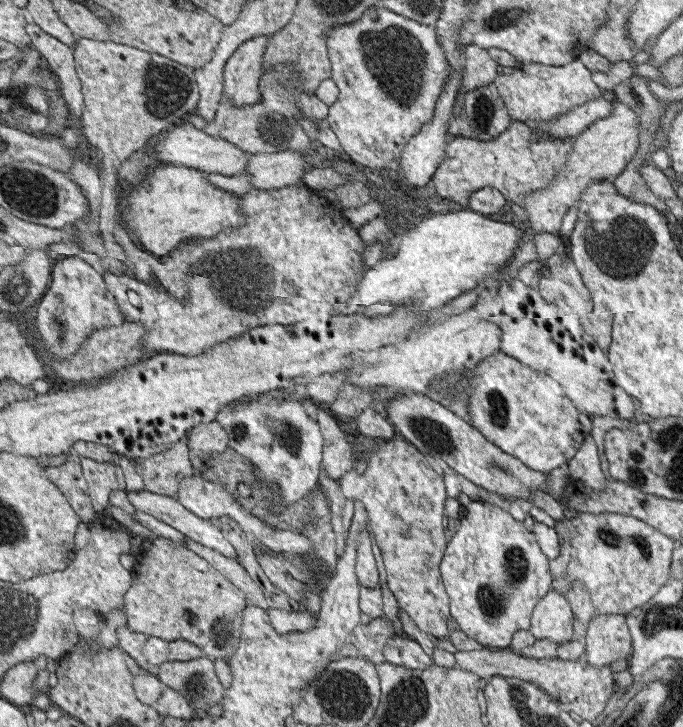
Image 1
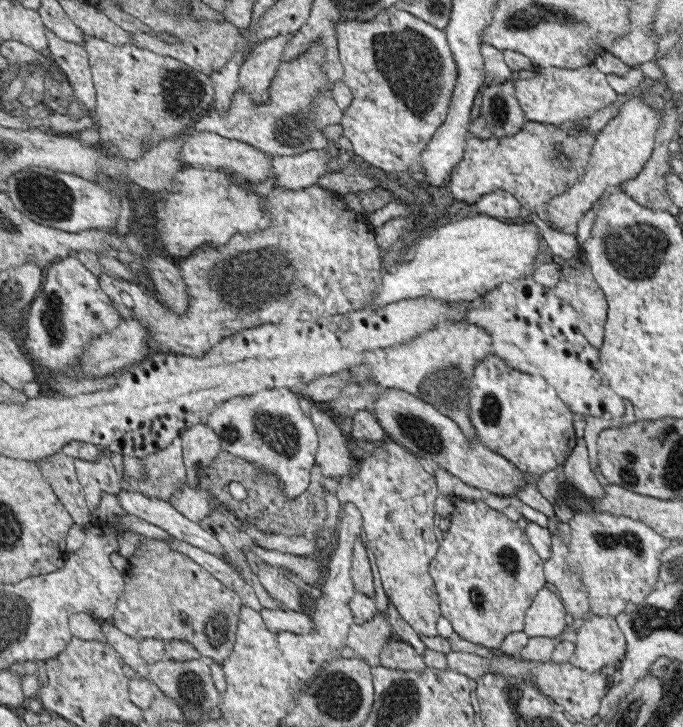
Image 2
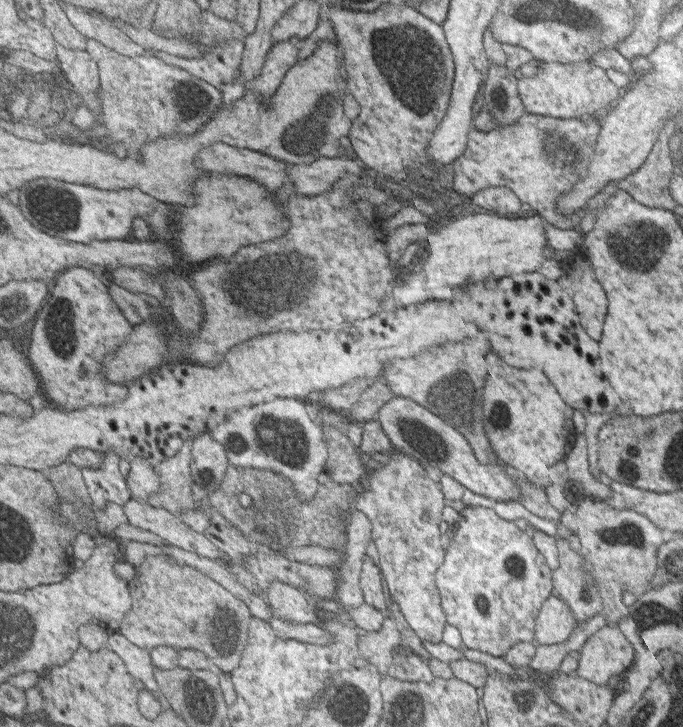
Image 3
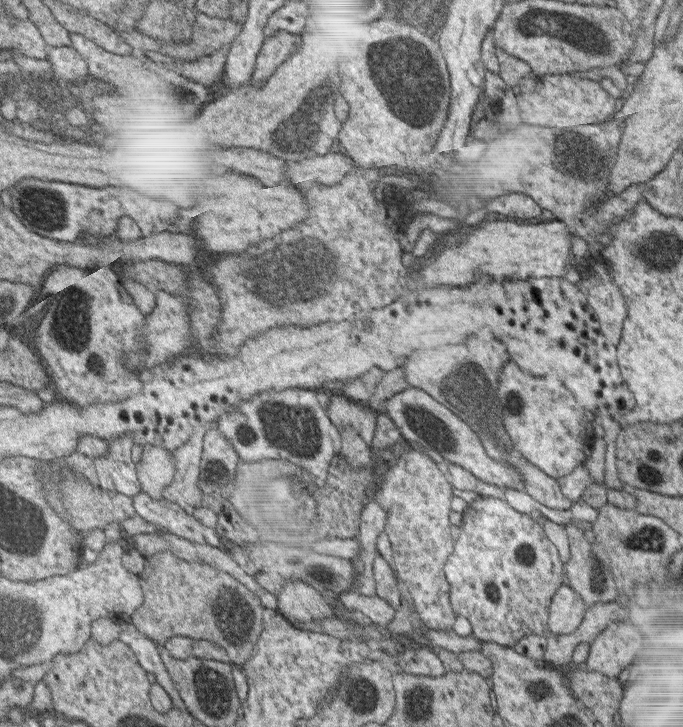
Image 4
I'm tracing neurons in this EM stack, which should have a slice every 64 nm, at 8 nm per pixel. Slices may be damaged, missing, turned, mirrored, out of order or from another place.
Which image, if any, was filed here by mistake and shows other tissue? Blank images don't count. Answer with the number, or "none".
none

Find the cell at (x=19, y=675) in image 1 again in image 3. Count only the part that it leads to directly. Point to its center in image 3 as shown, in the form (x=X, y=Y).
(x=9, y=700)

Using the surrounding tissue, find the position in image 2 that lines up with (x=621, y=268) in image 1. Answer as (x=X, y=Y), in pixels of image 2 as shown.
(x=632, y=269)

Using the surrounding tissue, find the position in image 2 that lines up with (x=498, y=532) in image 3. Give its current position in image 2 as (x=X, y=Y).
(x=494, y=525)

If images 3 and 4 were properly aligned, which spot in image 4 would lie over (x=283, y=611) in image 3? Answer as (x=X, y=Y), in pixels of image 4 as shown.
(x=290, y=600)

